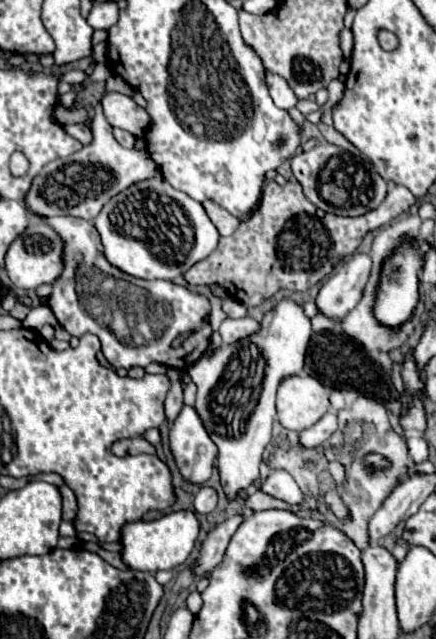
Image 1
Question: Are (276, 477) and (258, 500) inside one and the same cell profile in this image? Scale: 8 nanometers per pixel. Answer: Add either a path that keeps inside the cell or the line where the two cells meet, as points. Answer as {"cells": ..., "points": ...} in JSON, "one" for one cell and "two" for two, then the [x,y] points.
{"cells":"two","points":[[262,490],[263,492],[266,492],[267,494],[273,496],[273,498],[277,498],[277,500],[282,500],[287,504],[304,505]]}

